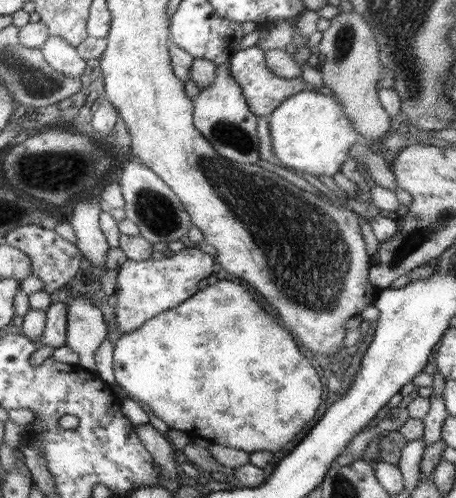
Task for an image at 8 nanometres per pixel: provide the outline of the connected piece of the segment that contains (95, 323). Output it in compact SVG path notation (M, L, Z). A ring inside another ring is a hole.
M69 298L66 304L65 346L77 353L78 365L95 372L94 352L106 338L107 330L100 308L85 298Z

